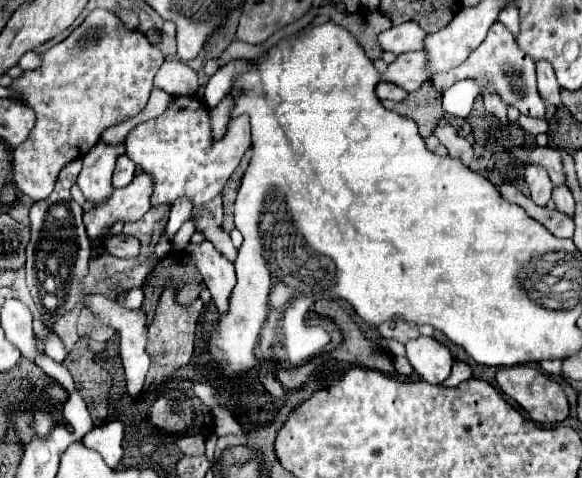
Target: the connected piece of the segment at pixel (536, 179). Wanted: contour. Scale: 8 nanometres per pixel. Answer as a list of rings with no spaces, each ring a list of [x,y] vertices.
[[[527,165],[527,169],[525,169],[525,181],[529,185],[531,199],[537,205],[545,207],[549,203],[549,199],[551,199],[551,189],[553,189],[553,183],[551,183],[547,171],[541,169],[541,167],[537,167],[537,165]]]

